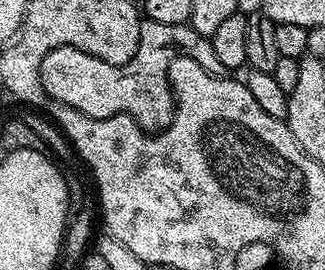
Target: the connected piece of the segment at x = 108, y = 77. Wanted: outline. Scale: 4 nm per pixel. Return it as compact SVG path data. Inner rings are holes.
M144 18L138 26L136 45L123 64L95 58L73 46L63 46L46 52L46 56L40 61L42 88L55 102L66 104L91 118L117 118L120 114L127 114L137 120L143 119L143 114L156 118L160 110L167 106L169 109L170 94L167 89L159 90L148 82L155 78L167 79L170 61L168 46L173 46L183 57L192 58L202 64L206 72L223 78L229 77L230 71L222 68L211 38L194 32L187 24L158 24L158 20ZM144 78L148 82L144 82Z

